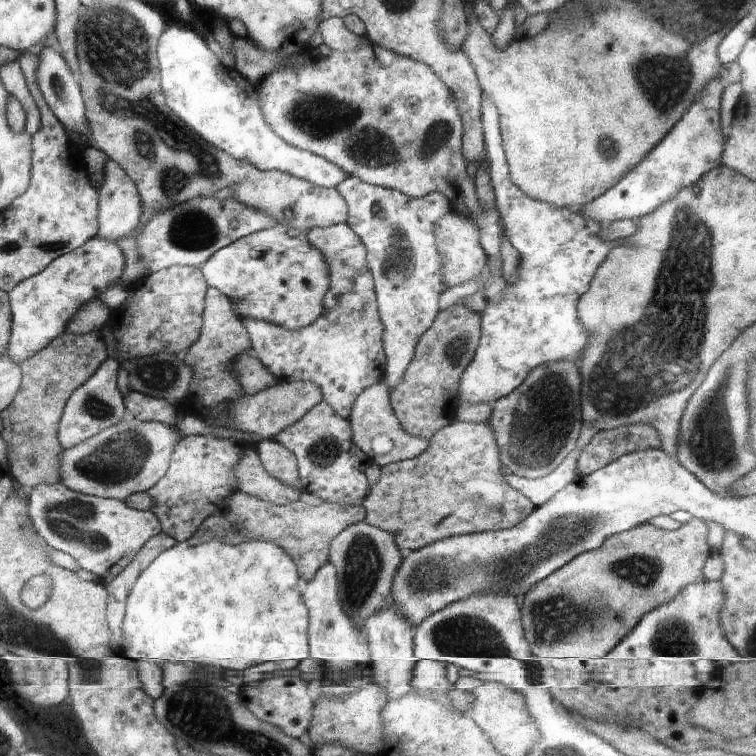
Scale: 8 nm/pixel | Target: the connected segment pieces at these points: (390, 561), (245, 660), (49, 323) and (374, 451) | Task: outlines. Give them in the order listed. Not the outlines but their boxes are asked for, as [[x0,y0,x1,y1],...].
[[329,522,402,626],[122,540,308,670],[8,234,126,364],[348,378,431,466]]

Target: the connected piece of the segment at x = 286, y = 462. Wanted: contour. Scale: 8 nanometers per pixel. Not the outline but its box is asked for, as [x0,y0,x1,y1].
[255,438,302,490]

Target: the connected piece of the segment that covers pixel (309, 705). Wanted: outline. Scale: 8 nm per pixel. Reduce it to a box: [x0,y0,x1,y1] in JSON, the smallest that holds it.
[240,670,314,738]

